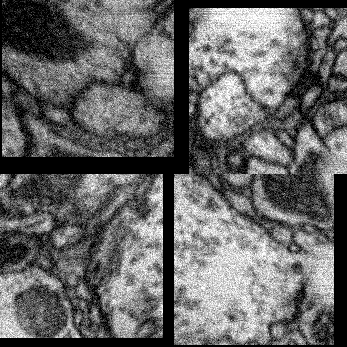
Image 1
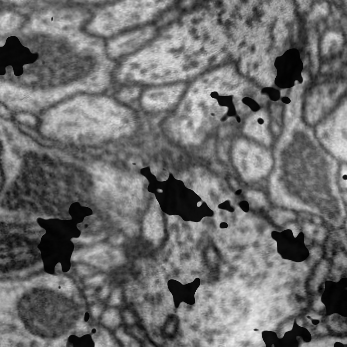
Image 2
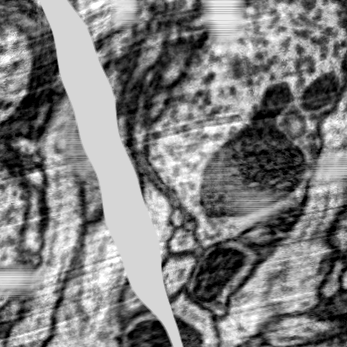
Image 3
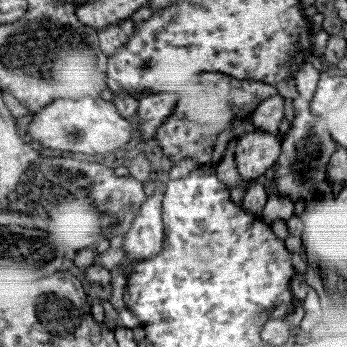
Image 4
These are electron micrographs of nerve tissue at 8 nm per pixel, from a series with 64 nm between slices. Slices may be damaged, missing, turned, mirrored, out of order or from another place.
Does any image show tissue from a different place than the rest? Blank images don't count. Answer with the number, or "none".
3

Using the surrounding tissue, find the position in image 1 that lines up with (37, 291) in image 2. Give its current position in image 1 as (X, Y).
(35, 287)

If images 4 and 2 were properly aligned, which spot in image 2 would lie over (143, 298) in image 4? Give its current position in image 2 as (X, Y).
(152, 297)

